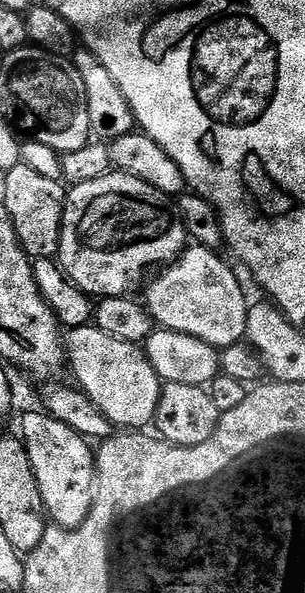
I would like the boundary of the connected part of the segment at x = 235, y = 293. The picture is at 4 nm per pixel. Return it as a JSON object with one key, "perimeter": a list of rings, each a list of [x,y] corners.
{"perimeter":[[[187,246],[173,263],[153,276],[144,308],[159,328],[200,337],[200,341],[208,341],[208,345],[221,349],[243,342],[248,298],[233,269],[218,254],[209,247]]]}

